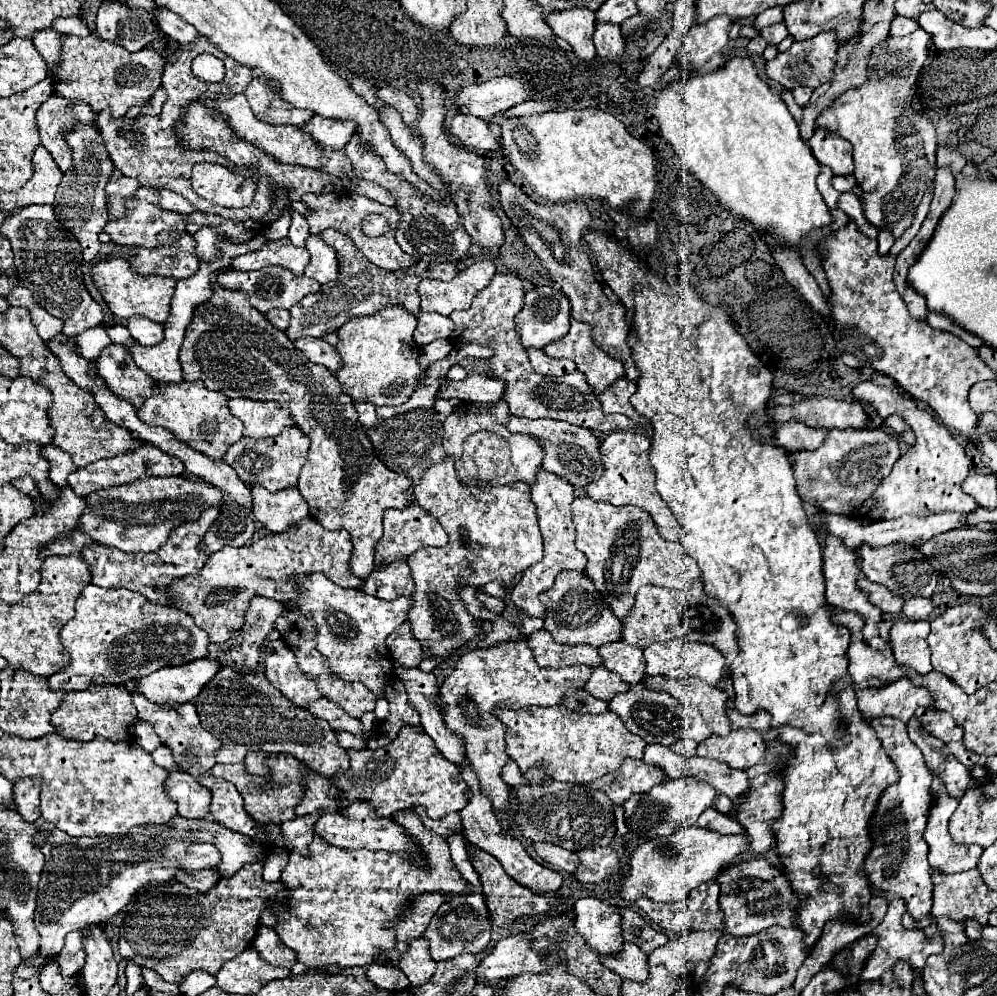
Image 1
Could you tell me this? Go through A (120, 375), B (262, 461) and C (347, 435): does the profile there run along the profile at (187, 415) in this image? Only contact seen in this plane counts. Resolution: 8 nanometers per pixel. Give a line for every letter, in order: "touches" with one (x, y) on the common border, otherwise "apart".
A: touches (146, 397)
B: touches (231, 444)
C: touches (207, 387)

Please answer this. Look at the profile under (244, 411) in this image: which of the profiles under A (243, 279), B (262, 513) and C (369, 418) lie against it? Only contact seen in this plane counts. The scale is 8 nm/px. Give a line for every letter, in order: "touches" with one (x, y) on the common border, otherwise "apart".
A: apart
B: apart
C: apart

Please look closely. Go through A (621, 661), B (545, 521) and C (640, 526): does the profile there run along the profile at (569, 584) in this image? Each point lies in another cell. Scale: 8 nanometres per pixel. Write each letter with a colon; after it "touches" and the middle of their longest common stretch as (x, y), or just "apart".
A: touches (609, 642)
B: touches (552, 585)
C: touches (603, 597)

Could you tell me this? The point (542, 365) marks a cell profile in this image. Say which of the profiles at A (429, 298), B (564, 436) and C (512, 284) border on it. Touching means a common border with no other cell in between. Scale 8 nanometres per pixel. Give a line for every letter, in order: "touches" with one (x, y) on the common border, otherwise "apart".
A: apart
B: apart
C: touches (540, 373)

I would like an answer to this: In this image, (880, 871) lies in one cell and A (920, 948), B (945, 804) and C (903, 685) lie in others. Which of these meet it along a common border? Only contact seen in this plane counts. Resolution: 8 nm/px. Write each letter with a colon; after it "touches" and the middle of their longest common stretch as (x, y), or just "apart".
A: touches (928, 934)
B: touches (927, 823)
C: touches (890, 716)

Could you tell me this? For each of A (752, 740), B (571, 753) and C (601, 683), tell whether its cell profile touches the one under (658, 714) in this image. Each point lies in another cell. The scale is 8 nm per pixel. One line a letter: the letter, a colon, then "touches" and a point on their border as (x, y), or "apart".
A: touches (705, 738)
B: touches (626, 727)
C: touches (620, 691)

